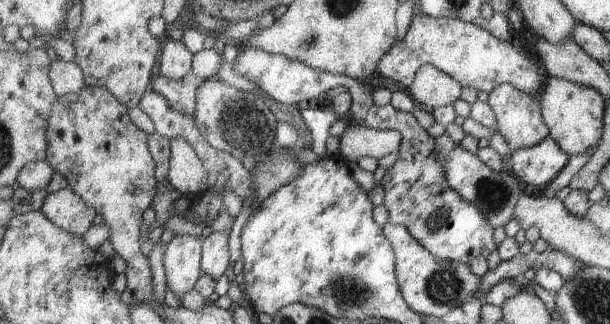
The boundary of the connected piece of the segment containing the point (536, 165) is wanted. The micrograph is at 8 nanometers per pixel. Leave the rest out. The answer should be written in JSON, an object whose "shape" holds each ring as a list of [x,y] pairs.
{"shape":[[[548,137],[539,145],[512,151],[511,172],[524,184],[547,187],[571,158],[552,137]]]}

